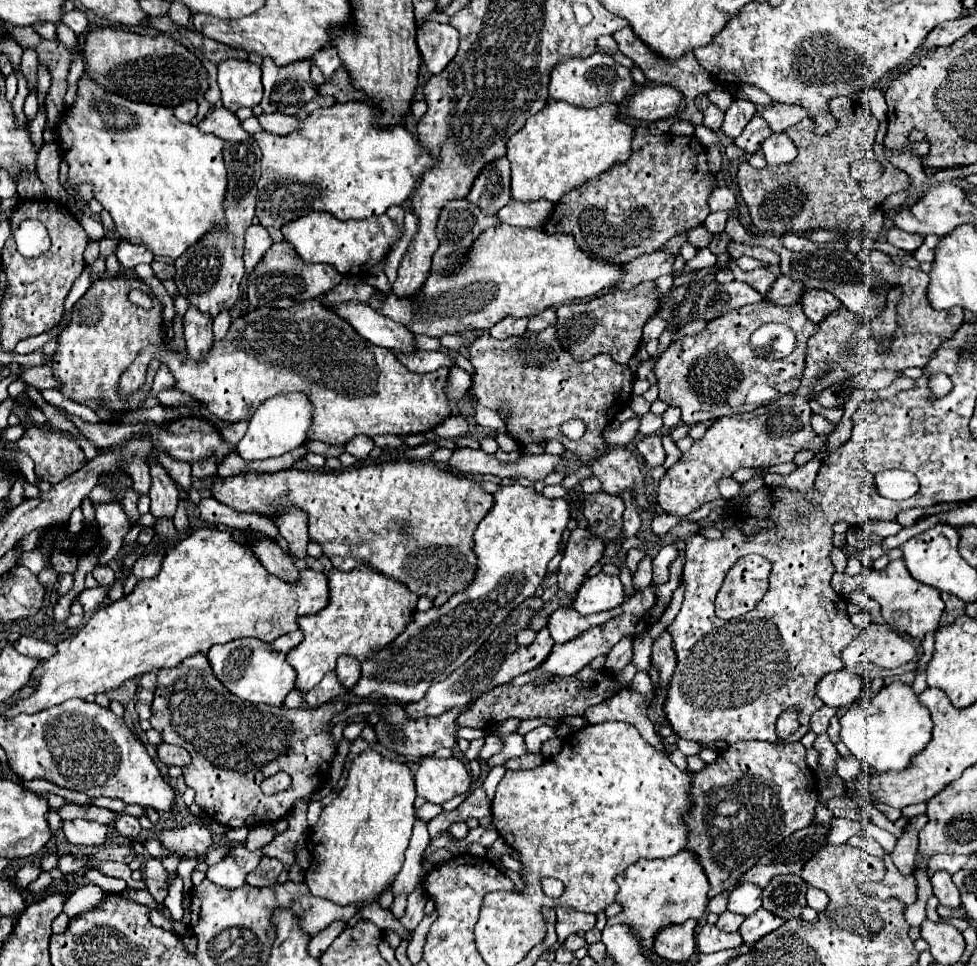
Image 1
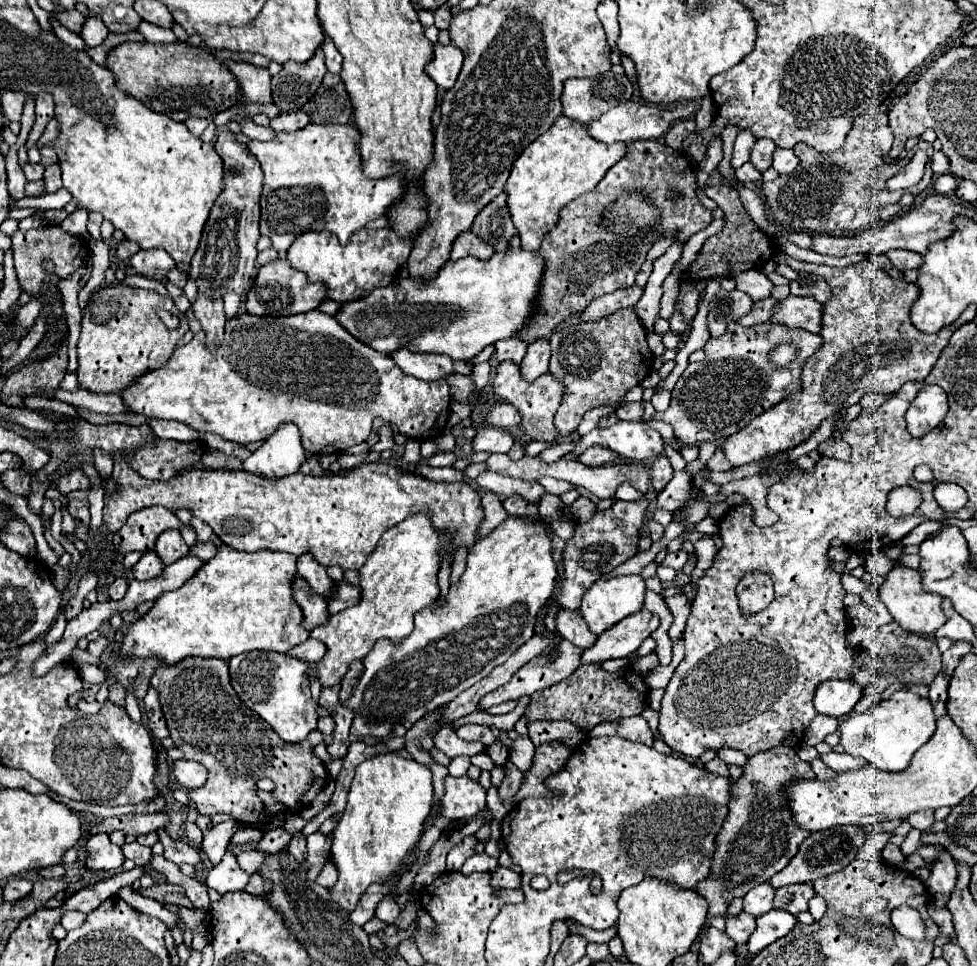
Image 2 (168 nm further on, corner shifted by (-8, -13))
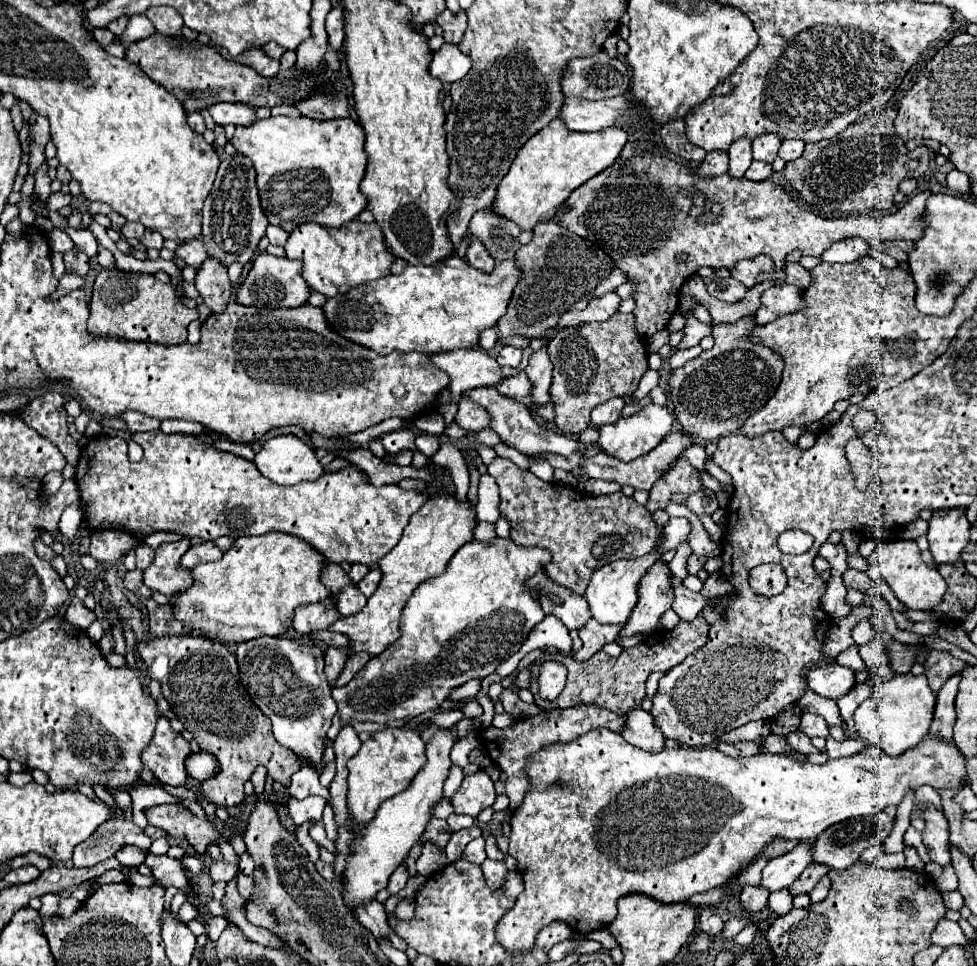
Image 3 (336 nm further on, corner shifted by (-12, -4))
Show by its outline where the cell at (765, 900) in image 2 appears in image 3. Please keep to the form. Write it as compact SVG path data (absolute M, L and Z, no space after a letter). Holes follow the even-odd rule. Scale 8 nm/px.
M799 842L789 854L767 862L761 874L761 886L769 892L783 890L795 882L795 878L811 864L811 852L807 842Z

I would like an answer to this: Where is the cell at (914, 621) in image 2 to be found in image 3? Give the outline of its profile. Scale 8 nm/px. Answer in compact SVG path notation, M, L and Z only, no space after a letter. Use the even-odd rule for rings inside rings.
M899 540L889 544L879 544L875 552L867 558L869 570L867 574L871 578L883 578L899 602L903 602L909 610L933 610L941 604L943 594L947 590L945 580L937 572L935 566L929 566L921 560L919 548L913 540Z

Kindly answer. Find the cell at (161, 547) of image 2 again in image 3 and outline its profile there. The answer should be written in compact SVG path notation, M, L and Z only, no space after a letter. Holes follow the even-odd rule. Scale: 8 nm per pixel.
M189 540L163 542L155 550L153 564L143 572L143 580L151 590L159 590L165 596L175 596L193 582L191 572L179 568L179 558L189 548Z

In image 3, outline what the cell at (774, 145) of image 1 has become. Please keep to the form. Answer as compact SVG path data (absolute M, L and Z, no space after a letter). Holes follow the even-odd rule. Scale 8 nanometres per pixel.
M783 140L781 148L779 148L779 156L785 162L797 160L803 154L803 146L805 146L805 142L799 142L799 140Z

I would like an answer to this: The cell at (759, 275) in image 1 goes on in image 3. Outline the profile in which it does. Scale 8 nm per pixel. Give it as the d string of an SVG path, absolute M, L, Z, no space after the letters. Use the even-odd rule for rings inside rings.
M757 256L757 258L747 258L747 260L737 262L735 268L731 270L731 276L743 282L747 288L751 288L757 284L757 278L763 272L775 272L775 264L767 256Z

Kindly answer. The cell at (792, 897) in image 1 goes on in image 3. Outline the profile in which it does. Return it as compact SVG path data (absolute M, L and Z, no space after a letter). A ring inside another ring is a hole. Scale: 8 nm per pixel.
M809 864L803 872L801 872L801 876L789 886L789 892L791 892L791 896L799 896L799 894L809 894L815 886L817 886L817 882L825 876L829 872L829 868L827 866L819 866L819 864Z

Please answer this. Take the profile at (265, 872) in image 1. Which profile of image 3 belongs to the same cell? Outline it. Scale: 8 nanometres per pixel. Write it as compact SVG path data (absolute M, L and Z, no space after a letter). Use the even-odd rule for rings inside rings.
M237 874L237 884L239 884L239 894L247 900L249 898L249 894L251 894L251 890L253 890L253 886L255 886L255 880L253 880L253 876L245 876L245 874Z

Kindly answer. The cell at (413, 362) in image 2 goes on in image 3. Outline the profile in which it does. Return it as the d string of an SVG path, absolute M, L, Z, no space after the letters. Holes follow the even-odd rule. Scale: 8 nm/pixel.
M481 348L431 354L431 362L449 374L451 394L455 402L459 402L463 390L479 386L497 386L505 378L499 370L497 360Z

